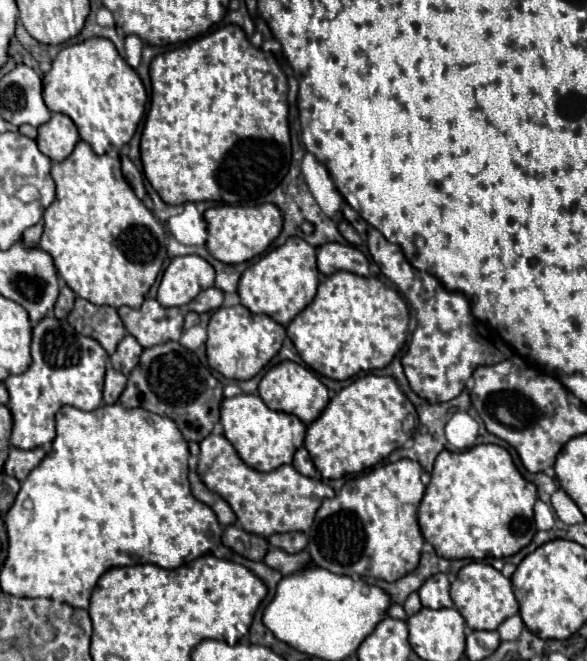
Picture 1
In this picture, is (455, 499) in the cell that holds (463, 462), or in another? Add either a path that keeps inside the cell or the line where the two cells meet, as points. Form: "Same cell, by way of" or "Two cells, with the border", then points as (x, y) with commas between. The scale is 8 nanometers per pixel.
Same cell, by way of (457, 481)

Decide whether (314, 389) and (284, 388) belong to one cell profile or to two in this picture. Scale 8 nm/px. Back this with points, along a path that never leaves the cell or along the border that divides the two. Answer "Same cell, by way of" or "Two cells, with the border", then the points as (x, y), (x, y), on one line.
Same cell, by way of (299, 393)

